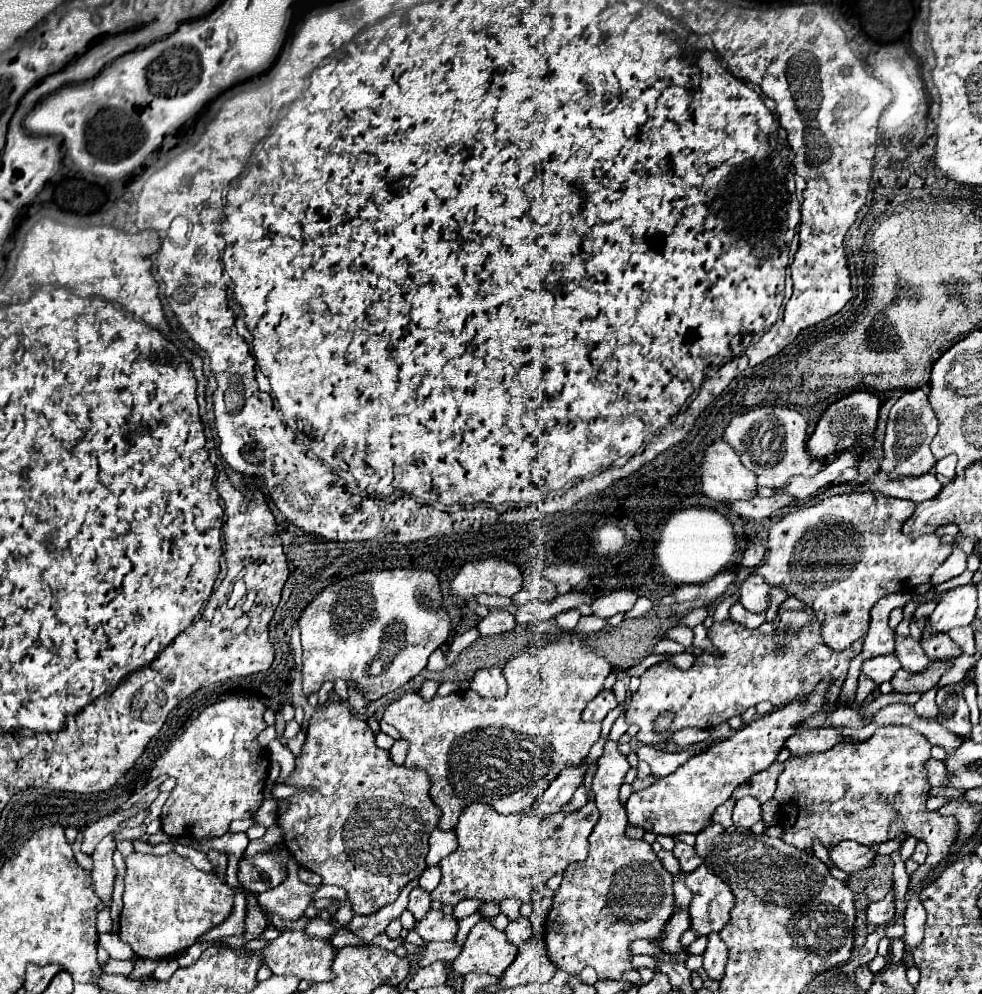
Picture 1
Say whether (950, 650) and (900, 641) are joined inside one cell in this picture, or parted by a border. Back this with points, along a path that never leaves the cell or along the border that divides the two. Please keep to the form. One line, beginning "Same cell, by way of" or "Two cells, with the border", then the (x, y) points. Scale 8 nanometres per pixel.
Two cells, with the border (920, 640), (921, 646), (923, 647), (923, 650), (925, 651), (925, 654), (929, 657), (930, 661)

